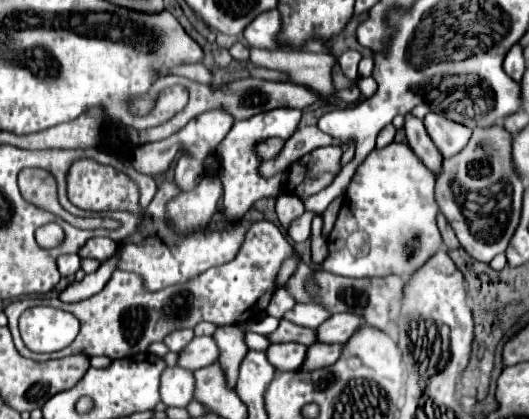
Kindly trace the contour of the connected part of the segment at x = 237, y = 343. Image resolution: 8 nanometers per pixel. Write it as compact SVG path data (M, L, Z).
M220 326L214 332L214 342L218 344L220 356L218 356L218 364L220 368L224 368L226 372L226 384L236 386L236 378L238 378L238 366L242 362L242 358L246 356L248 348L244 344L244 332L236 326Z

